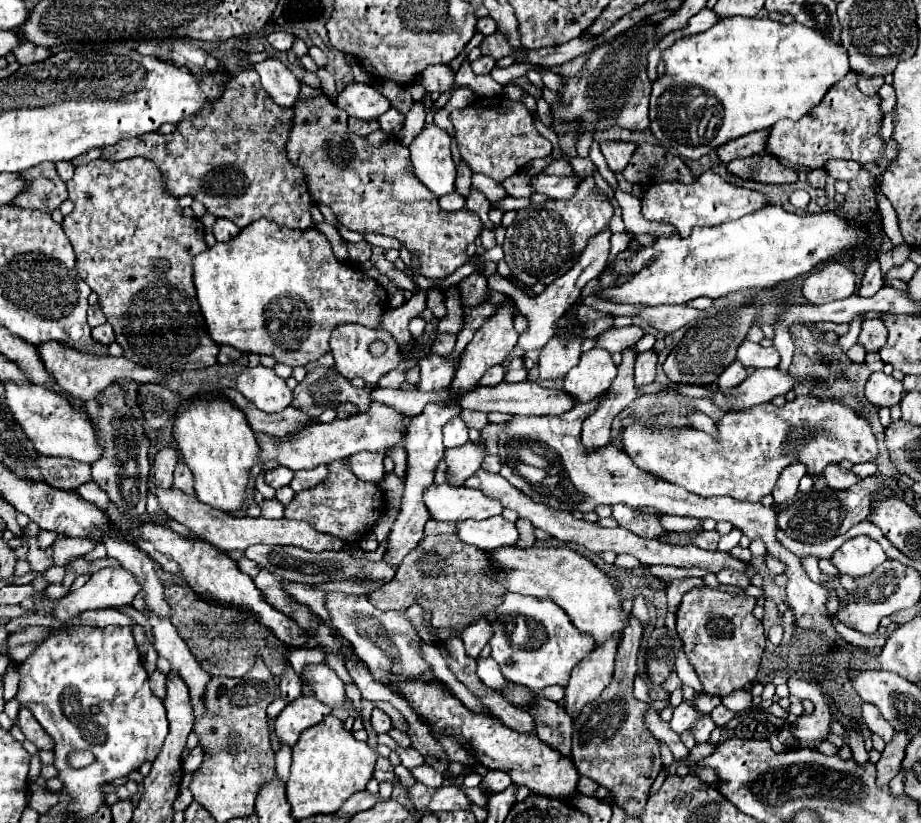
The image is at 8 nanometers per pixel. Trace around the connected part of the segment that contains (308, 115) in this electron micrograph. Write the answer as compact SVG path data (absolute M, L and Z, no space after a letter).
M319 96L313 100L297 100L295 102L295 124L289 134L287 152L289 160L303 168L307 174L307 186L315 202L329 206L337 220L349 230L367 234L383 234L397 238L409 252L419 256L421 276L429 280L443 280L451 276L457 268L461 268L469 256L467 246L475 242L475 238L483 230L483 222L477 214L469 210L457 210L453 214L441 214L437 198L413 176L413 166L409 164L409 148L403 146L395 136L387 132L373 132L369 136L357 136L347 128L347 112L337 108L327 96Z

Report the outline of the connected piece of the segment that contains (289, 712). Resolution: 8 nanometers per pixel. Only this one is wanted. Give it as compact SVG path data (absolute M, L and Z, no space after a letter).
M299 696L297 700L289 702L283 708L283 712L277 716L277 720L275 720L277 738L283 744L293 746L305 728L321 722L331 712L333 712L333 708L321 704L315 696Z

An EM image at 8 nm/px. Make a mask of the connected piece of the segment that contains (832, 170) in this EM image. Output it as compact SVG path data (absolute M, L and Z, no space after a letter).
M829 160L829 164L825 164L825 170L829 176L833 176L835 180L851 180L859 174L861 166L857 162L845 162L845 160Z

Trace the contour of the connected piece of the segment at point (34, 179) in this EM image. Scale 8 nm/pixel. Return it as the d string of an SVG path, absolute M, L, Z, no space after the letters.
M43 162L35 168L19 172L23 180L29 182L25 192L13 198L13 206L19 208L37 208L41 212L53 212L67 200L65 182L59 178L53 162Z

